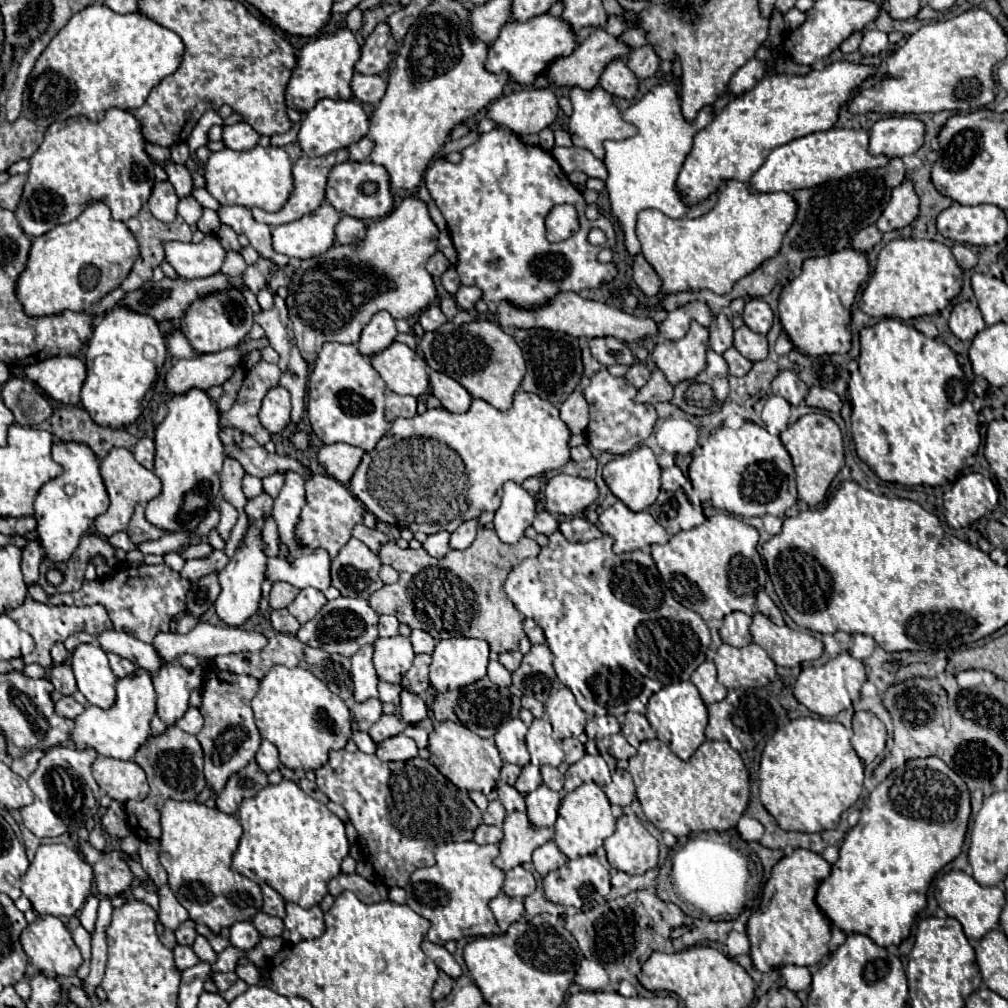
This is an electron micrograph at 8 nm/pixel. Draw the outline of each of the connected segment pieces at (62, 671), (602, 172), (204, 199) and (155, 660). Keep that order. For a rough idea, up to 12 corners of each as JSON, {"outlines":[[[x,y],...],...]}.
{"outlines":[[[68,662],[54,664],[50,682],[60,694],[74,694],[76,680]],[[554,148],[552,156],[566,174],[606,178],[606,168],[586,148]],[[194,188],[192,196],[202,208],[220,208],[218,200],[204,190]],[[102,632],[102,650],[128,658],[148,672],[164,664],[152,644],[126,632]]]}

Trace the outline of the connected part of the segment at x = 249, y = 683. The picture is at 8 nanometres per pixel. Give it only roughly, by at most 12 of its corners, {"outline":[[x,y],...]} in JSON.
{"outline":[[208,664],[204,776],[214,794],[260,748],[258,680]]}

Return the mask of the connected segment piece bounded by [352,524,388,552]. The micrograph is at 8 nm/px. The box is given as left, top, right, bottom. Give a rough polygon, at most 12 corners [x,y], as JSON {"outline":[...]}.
{"outline":[[356,524],[352,536],[362,540],[372,552],[378,552],[386,534]]}

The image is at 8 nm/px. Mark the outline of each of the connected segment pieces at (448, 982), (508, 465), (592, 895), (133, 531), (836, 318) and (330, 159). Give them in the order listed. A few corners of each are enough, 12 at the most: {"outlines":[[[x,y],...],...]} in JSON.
{"outlines":[[[440,972],[432,998],[442,1000],[450,994],[454,980]],[[538,394],[398,418],[348,490],[376,520],[454,532],[502,484],[560,470]],[[596,856],[544,876],[554,904],[582,908],[610,892]],[[138,504],[126,528],[134,544],[158,540],[166,532],[158,530],[144,518]],[[806,260],[778,300],[804,356],[850,350],[850,308],[868,260]],[[346,150],[292,164],[294,190],[268,214],[254,220],[280,226],[314,212],[324,202],[328,172],[346,162]]]}

